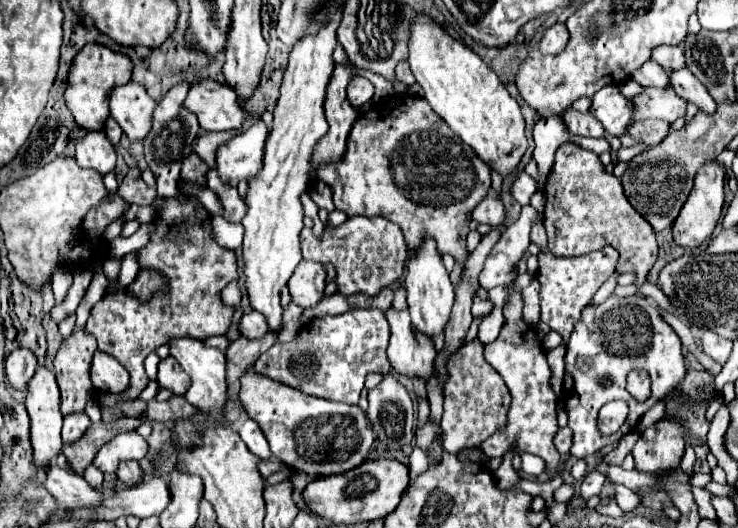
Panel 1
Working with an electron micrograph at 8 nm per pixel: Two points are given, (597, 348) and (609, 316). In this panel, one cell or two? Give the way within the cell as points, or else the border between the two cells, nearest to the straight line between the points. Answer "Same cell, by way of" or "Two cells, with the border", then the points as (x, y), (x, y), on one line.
Same cell, by way of (606, 333)

